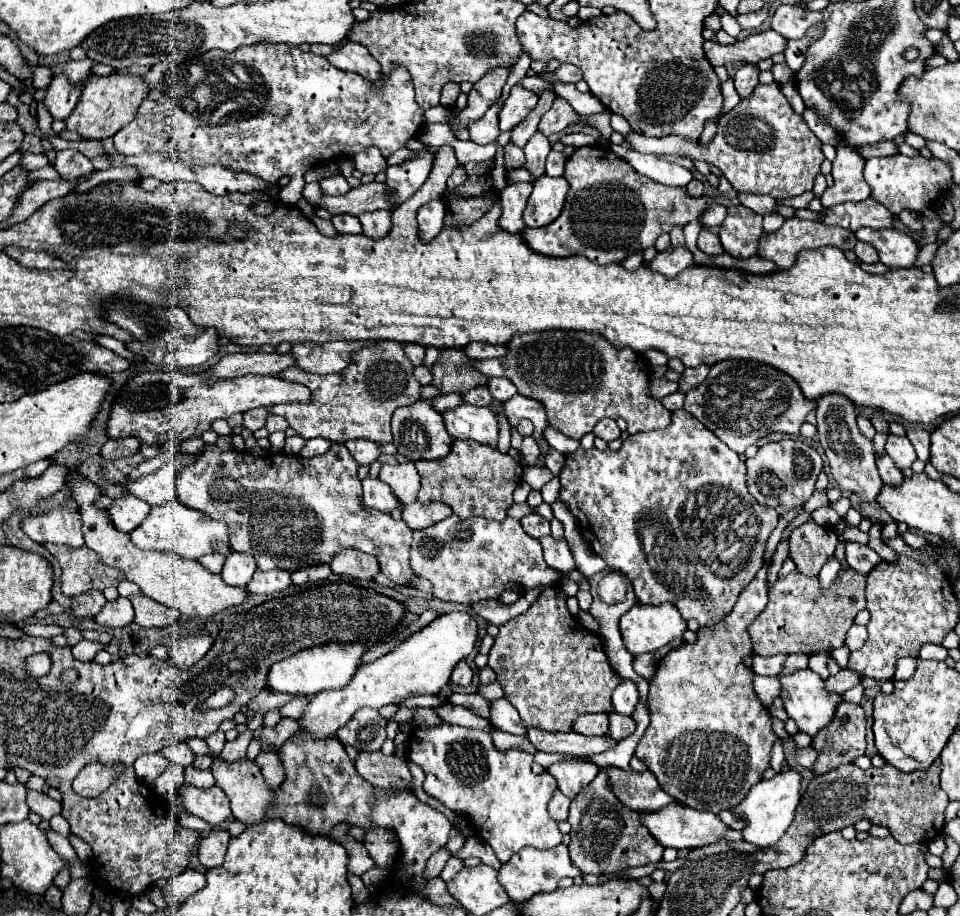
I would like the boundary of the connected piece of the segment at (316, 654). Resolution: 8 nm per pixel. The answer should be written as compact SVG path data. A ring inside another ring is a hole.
M325 644L305 648L271 666L267 674L267 688L287 694L317 694L323 690L343 688L359 668L359 660L365 650L367 648L361 644Z

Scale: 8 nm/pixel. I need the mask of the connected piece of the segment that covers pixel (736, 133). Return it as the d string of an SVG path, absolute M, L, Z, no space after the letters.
M777 82L757 84L753 96L743 98L731 112L717 120L717 134L709 146L685 142L685 138L647 138L637 132L625 140L645 154L685 154L691 160L705 160L717 166L737 192L769 194L775 200L799 196L813 188L813 180L825 160L819 138L793 112Z

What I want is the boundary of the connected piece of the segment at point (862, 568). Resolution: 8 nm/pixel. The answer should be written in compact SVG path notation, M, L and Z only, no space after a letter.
M847 542L845 558L847 558L847 564L861 574L869 574L881 562L877 552L873 552L869 546L857 544L857 542Z

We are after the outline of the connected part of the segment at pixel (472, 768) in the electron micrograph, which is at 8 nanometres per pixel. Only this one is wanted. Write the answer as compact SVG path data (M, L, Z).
M441 724L435 728L417 728L409 736L407 742L407 758L411 758L415 764L419 764L425 770L425 784L423 790L437 798L441 804L445 804L449 810L461 814L473 832L485 840L497 854L501 862L507 862L513 854L523 850L525 846L533 846L539 850L549 850L561 844L563 834L557 828L557 822L553 822L547 814L547 804L557 790L557 782L551 774L533 774L531 764L533 756L523 750L497 750L491 736L487 732Z

